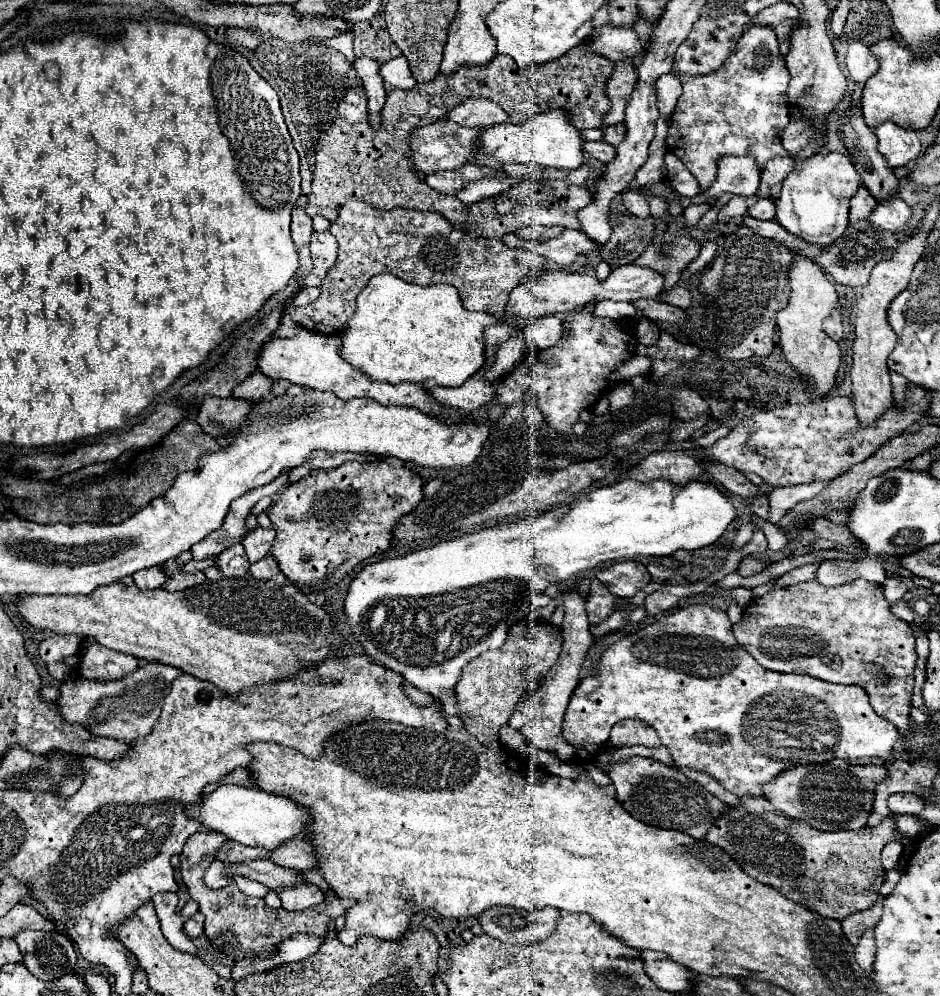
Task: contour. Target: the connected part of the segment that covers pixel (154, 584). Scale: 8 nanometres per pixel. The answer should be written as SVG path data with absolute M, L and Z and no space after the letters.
M154 566L148 570L140 570L134 574L134 582L140 590L154 590L162 588L166 582L166 572L164 566Z

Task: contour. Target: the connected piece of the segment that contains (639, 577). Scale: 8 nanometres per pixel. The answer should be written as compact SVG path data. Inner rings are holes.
M638 560L616 562L616 564L600 570L596 576L618 598L634 596L638 590L642 590L652 580L646 566Z

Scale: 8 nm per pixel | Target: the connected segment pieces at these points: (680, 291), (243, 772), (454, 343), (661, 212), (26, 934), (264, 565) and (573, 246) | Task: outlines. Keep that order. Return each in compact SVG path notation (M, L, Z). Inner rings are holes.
M674 286L670 288L668 292L660 292L660 298L666 302L666 304L672 304L672 306L678 306L678 308L688 308L692 304L692 296L686 288L682 286Z
M236 768L236 770L232 770L230 774L222 776L222 778L218 780L218 784L220 784L220 786L222 786L222 784L240 784L240 786L252 786L254 782L252 782L252 778L250 778L250 774L248 774L248 770L246 770L246 768Z
M378 274L372 276L360 296L356 296L356 312L352 314L352 320L348 320L340 336L340 356L378 382L434 382L440 386L460 386L486 362L484 328L486 324L496 322L498 320L492 314L464 310L454 286L416 286L400 280L394 274Z
M652 196L650 198L650 214L656 218L668 218L668 204L662 198Z
M24 930L14 940L24 956L24 966L40 980L58 980L76 966L74 946L64 934Z
M268 554L268 556L264 556L264 560L252 564L250 572L252 572L252 576L256 580L272 580L272 578L276 578L280 574L280 568L276 566L276 560Z
M564 230L558 238L552 240L524 240L516 234L504 234L500 238L510 248L524 248L528 252L536 252L560 268L569 267L578 254L588 254L598 248L596 242L586 238L580 230Z

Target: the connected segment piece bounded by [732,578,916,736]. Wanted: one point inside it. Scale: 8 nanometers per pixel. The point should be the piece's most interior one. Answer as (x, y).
(847, 635)

